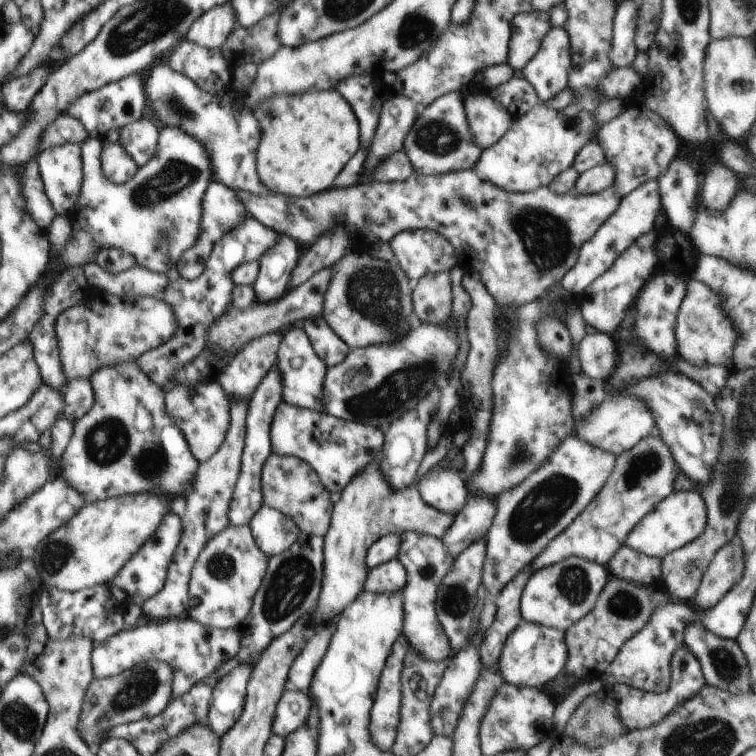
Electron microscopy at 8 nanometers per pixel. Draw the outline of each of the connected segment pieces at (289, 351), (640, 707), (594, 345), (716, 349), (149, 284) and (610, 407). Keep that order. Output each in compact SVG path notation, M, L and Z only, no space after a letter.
M290 328L280 341L275 362L282 378L282 400L292 406L312 409L324 413L324 378L328 372L327 364L316 354L304 329Z
M684 644L674 652L671 662L671 677L665 691L659 693L646 692L633 686L615 683L611 685L611 697L615 700L616 710L624 728L627 731L644 730L650 726L656 726L662 718L668 716L682 702L696 696L707 684L704 678L702 666L698 659Z
M596 332L580 341L578 358L588 378L606 380L616 366L616 347L610 335Z
M689 278L686 296L682 300L676 317L675 338L677 353L684 362L692 366L729 365L732 352L738 342L734 322L722 308L722 298L703 282Z
M88 262L84 268L85 276L89 278L87 288L97 286L116 297L158 297L170 282L169 274L158 274L139 264L118 274L102 270L98 262Z
M607 394L605 399L582 420L575 421L574 434L589 442L596 448L601 448L614 455L622 454L636 446L641 438L649 437L656 432L654 418L644 402L628 394Z

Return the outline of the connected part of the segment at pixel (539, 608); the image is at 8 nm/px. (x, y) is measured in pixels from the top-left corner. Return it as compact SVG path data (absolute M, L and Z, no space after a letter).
M580 557L566 558L547 569L538 570L531 574L522 591L521 618L566 632L594 608L610 576L607 567Z

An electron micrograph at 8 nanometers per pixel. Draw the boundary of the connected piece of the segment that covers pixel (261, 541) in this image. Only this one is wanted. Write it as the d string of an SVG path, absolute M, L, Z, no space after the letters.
M266 504L256 511L249 526L256 544L269 557L288 550L300 534L300 528L292 518L286 518L280 510Z

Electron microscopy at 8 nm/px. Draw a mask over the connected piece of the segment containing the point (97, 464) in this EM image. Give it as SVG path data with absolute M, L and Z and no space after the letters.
M120 362L116 366L106 366L106 368L98 368L94 377L89 380L92 384L94 392L94 404L88 414L79 418L74 423L75 434L71 438L70 444L67 446L66 452L63 453L62 462L64 462L64 476L66 482L84 494L87 503L103 501L107 498L118 498L119 496L129 494L158 494L158 496L176 496L176 501L185 499L192 492L196 480L196 472L198 472L199 462L193 454L190 444L187 442L186 436L183 434L182 428L171 417L171 414L164 414L164 392L158 388L158 384L151 378L148 378L147 373L142 367L134 362Z

